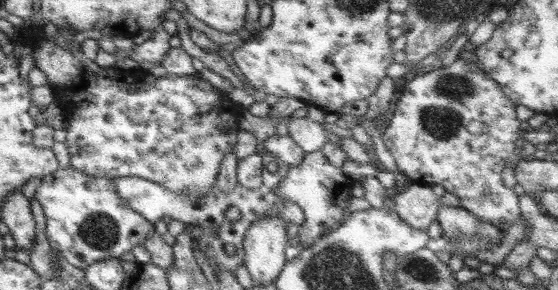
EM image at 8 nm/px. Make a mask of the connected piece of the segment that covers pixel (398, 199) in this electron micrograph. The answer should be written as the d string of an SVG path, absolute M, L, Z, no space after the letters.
M413 183L399 194L394 194L394 211L408 225L426 232L437 216L439 205L460 207L459 197L446 192L438 196L432 192L432 185Z

